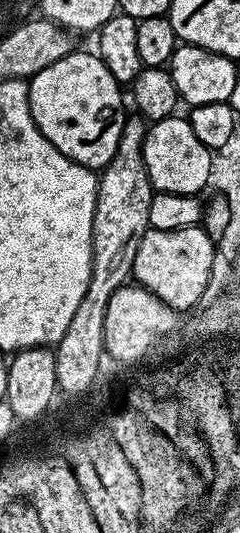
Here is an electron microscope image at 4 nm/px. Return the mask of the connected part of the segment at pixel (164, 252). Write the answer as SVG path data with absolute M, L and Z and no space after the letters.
M201 225L179 230L147 230L136 252L133 281L177 312L192 309L208 284L216 242Z

